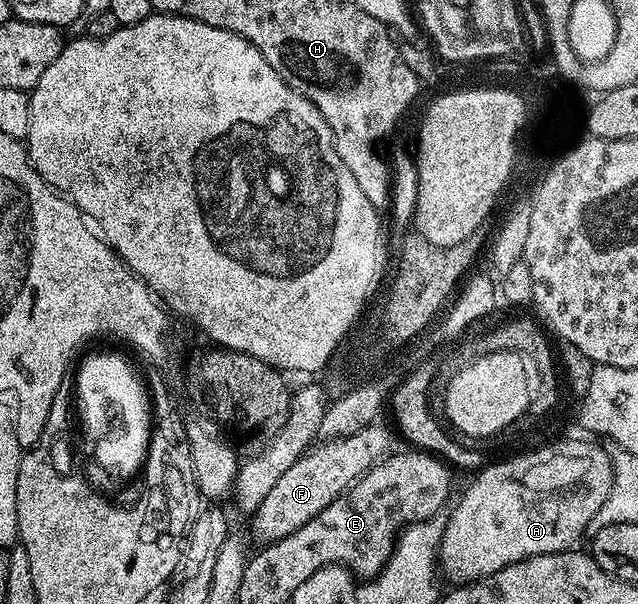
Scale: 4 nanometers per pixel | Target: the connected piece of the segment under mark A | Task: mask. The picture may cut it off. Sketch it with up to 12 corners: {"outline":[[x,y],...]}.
{"outline":[[554,440],[487,463],[436,553],[461,586],[575,547],[609,451]]}

